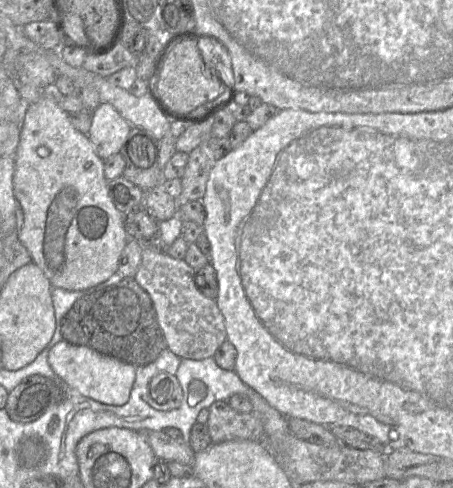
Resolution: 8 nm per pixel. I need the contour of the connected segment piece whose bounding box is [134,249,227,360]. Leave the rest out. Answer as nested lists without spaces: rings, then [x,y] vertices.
[[[143,249],[142,261],[134,279],[155,304],[167,348],[182,359],[202,360],[214,356],[226,341],[227,334],[216,300],[206,297],[196,288],[196,275],[196,270],[183,259]]]

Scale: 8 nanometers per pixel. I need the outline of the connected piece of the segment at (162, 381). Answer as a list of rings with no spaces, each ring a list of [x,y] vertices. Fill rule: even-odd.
[[[161,372],[149,382],[145,401],[154,409],[169,411],[177,409],[183,400],[183,391],[174,374]]]

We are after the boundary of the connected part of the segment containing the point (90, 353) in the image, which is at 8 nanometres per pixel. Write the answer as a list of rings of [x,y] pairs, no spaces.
[[[59,341],[49,351],[48,363],[54,373],[81,395],[112,406],[124,405],[136,378],[136,368],[114,357],[102,355],[85,346]]]

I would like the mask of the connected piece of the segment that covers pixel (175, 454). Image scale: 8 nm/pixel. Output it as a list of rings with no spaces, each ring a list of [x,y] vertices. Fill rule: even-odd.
[[[148,431],[142,433],[151,446],[157,459],[176,461],[181,464],[192,466],[195,452],[189,444],[176,442],[167,436],[164,431]]]

